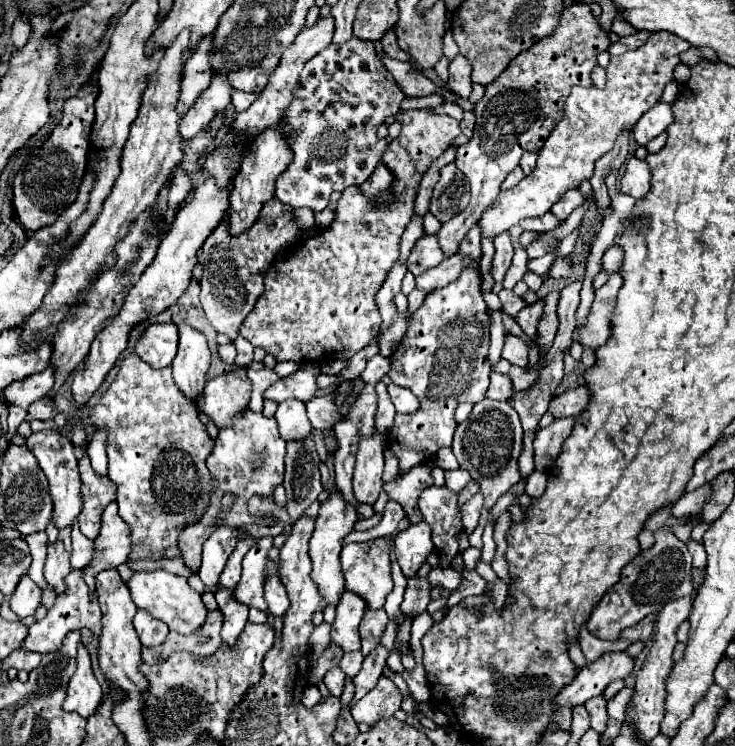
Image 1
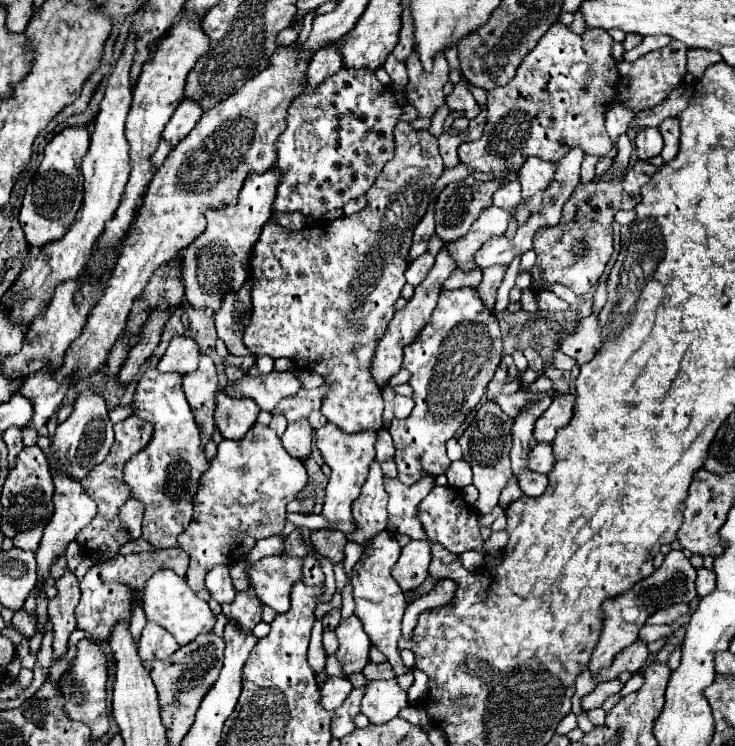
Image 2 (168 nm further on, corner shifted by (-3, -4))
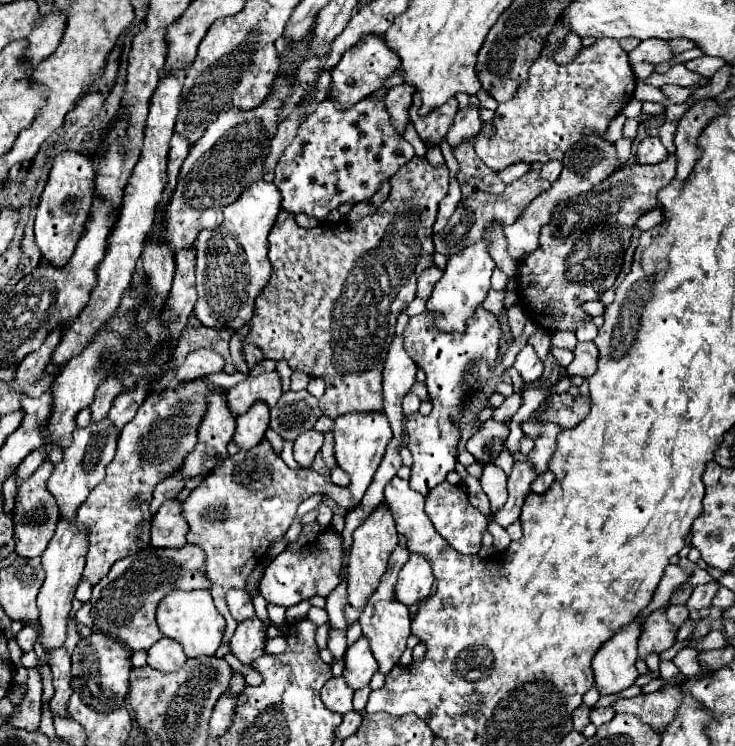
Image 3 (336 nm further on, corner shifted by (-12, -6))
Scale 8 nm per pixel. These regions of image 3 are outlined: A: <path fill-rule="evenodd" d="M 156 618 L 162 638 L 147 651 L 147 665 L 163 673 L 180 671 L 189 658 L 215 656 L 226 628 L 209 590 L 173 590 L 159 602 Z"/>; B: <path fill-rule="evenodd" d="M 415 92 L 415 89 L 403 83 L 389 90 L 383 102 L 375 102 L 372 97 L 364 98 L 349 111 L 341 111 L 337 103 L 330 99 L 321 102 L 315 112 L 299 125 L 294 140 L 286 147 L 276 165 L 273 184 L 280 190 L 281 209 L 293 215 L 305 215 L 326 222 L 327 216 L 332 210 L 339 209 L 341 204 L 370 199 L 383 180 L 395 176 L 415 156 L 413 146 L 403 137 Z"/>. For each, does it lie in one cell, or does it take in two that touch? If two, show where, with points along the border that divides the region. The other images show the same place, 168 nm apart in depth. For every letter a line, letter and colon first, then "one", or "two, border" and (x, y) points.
A: two, border (162, 637), (165, 636), (175, 640), (187, 658)
B: two, border (384, 102), (385, 110), (393, 128), (402, 136)

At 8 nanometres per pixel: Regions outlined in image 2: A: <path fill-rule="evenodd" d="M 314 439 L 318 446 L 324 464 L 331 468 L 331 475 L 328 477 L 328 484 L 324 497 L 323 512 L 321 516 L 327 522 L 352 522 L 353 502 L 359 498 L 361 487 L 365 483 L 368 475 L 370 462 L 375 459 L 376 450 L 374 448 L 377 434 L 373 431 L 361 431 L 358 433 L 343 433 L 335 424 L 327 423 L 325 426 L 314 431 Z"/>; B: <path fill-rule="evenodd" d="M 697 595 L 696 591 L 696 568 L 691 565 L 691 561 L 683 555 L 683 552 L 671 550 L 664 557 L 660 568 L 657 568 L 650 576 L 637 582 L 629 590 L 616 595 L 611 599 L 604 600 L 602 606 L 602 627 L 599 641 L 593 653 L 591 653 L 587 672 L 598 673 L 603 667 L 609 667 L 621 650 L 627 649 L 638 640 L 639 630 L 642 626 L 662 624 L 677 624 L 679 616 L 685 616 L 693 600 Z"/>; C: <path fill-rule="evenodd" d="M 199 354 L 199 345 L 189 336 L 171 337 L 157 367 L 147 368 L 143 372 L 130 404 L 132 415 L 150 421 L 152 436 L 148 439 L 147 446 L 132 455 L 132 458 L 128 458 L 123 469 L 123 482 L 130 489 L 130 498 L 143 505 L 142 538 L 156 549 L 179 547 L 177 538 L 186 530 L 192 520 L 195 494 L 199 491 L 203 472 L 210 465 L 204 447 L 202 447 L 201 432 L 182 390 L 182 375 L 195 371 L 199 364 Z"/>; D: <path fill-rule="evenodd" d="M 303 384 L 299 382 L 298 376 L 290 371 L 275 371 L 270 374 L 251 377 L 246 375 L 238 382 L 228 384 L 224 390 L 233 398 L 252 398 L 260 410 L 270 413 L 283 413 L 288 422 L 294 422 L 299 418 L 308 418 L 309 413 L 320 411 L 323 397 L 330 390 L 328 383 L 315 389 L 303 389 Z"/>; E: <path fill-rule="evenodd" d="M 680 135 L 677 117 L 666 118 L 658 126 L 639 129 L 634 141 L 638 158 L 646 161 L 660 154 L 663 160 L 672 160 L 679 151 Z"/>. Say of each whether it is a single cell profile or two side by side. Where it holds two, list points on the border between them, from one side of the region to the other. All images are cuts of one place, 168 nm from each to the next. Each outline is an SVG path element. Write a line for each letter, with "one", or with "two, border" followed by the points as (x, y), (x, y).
A: one
B: two, border (687, 605), (682, 602), (659, 609), (644, 622), (645, 624)
C: two, border (155, 368), (162, 372), (175, 372), (181, 375)
D: two, border (302, 389), (293, 396), (284, 397), (274, 408), (274, 412)
E: two, border (658, 126), (663, 141), (660, 153)

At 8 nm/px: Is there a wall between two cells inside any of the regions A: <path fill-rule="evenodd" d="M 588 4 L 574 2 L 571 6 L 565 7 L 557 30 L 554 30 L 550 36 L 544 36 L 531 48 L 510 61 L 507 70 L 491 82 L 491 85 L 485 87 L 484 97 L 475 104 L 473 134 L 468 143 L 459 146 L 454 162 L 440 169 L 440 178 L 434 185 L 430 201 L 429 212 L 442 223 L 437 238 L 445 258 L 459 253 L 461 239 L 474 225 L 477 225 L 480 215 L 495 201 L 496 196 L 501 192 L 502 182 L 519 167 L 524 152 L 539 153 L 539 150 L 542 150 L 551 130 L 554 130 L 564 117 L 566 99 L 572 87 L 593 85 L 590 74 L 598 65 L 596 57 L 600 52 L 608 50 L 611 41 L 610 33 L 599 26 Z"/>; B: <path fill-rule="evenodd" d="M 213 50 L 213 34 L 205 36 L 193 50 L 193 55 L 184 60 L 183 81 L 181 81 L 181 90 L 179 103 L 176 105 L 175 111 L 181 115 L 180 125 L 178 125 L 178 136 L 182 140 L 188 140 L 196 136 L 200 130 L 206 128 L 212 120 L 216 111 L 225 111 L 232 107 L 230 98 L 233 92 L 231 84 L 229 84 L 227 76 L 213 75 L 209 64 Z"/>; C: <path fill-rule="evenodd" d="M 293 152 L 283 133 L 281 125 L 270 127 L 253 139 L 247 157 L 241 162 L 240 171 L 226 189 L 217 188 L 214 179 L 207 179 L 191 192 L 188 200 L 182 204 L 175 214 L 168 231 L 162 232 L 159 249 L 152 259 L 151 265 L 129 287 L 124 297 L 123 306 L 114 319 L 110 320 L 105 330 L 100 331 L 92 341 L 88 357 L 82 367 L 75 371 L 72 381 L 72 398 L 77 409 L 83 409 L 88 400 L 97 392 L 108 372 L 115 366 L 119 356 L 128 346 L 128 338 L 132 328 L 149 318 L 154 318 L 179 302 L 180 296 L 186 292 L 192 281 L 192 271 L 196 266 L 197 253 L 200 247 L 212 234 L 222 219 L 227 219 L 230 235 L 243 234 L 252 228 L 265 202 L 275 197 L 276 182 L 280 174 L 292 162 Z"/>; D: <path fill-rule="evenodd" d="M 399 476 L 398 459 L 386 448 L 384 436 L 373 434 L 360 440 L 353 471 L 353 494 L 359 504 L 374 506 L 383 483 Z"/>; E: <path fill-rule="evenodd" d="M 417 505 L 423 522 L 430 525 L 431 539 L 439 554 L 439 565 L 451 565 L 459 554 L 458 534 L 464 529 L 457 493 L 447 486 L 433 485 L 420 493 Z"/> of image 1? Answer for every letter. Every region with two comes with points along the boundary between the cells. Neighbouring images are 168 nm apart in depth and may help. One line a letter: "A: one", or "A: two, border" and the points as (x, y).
A: two, border (455, 162), (467, 180), (470, 198), (460, 213), (442, 224)
B: two, border (214, 76), (197, 97), (182, 117)
C: two, border (231, 185), (228, 192), (228, 206), (224, 215), (226, 217)
D: two, border (386, 448), (382, 452), (384, 457), (383, 482)
E: one

